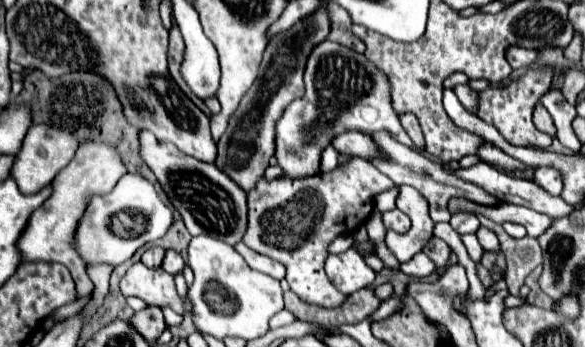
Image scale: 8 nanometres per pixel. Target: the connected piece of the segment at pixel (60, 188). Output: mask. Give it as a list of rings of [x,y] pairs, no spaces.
[[[95,142],[81,144],[77,148],[75,158],[51,182],[53,186],[51,196],[43,202],[41,208],[37,208],[31,214],[25,230],[21,232],[17,240],[21,262],[61,262],[73,274],[77,299],[89,294],[93,290],[93,282],[87,276],[85,264],[81,264],[77,252],[71,248],[73,230],[77,228],[77,220],[81,218],[81,212],[85,210],[85,200],[91,194],[109,192],[123,174],[125,174],[125,166],[121,164],[121,158],[117,156],[117,152],[113,152],[113,148],[109,148],[107,144],[95,144]]]

